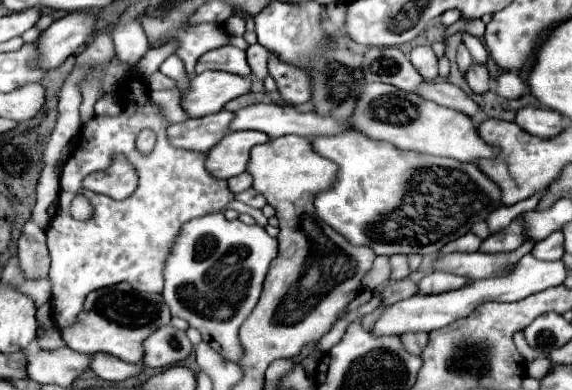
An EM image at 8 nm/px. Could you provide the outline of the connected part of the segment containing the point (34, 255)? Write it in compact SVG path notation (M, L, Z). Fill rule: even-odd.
M27 221L19 237L19 269L27 279L47 277L49 273L49 251L45 243L45 231L33 221Z

